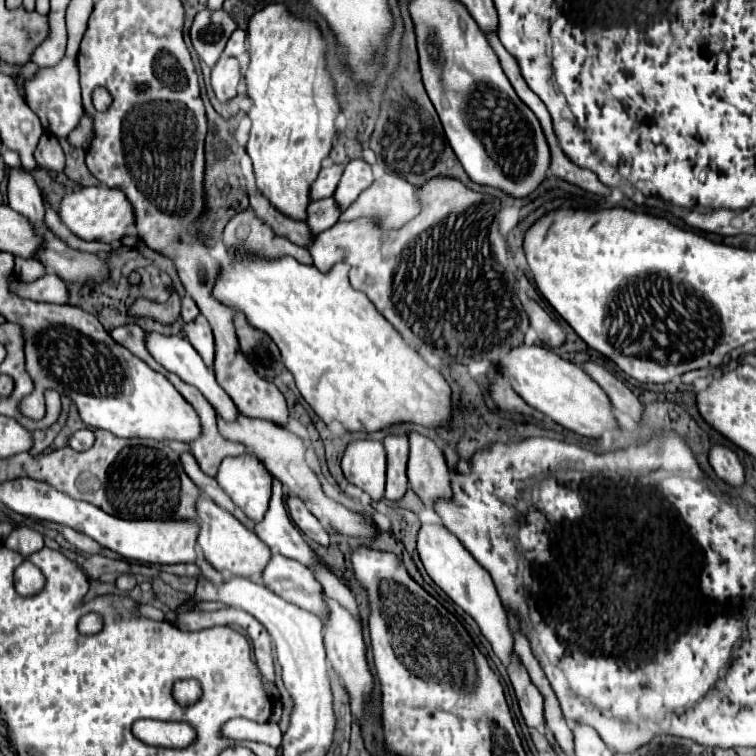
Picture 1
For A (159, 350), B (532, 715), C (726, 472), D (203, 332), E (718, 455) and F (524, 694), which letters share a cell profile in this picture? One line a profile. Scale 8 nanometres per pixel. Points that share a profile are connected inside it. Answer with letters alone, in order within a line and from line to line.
A
B F
C E
D

